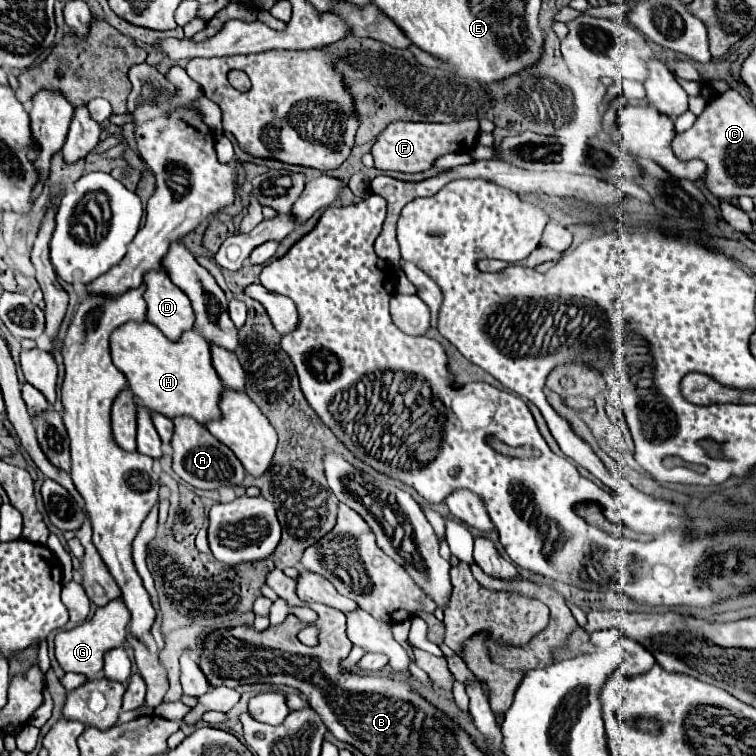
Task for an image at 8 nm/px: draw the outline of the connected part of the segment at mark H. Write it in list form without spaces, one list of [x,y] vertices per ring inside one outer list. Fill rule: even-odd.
[[[129,321],[111,335],[111,357],[115,367],[127,377],[127,383],[143,407],[169,419],[189,415],[199,423],[219,419],[219,399],[223,383],[211,365],[207,341],[193,329],[185,331],[179,341],[169,341],[149,321]]]

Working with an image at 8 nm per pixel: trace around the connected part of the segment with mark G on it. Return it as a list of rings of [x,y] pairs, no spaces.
[[[121,599],[111,601],[109,605],[97,609],[91,621],[85,621],[71,631],[59,631],[55,635],[55,659],[61,665],[65,673],[79,673],[87,679],[95,679],[101,675],[103,669],[103,655],[115,647],[121,647],[127,637],[127,625],[129,625],[131,613],[125,607]]]

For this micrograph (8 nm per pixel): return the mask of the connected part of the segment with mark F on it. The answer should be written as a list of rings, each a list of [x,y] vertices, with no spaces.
[[[395,121],[391,123],[375,141],[371,155],[375,157],[375,167],[381,171],[401,171],[401,173],[421,173],[433,167],[437,157],[445,153],[467,153],[469,145],[477,143],[479,121],[459,121],[459,123],[411,123]]]

